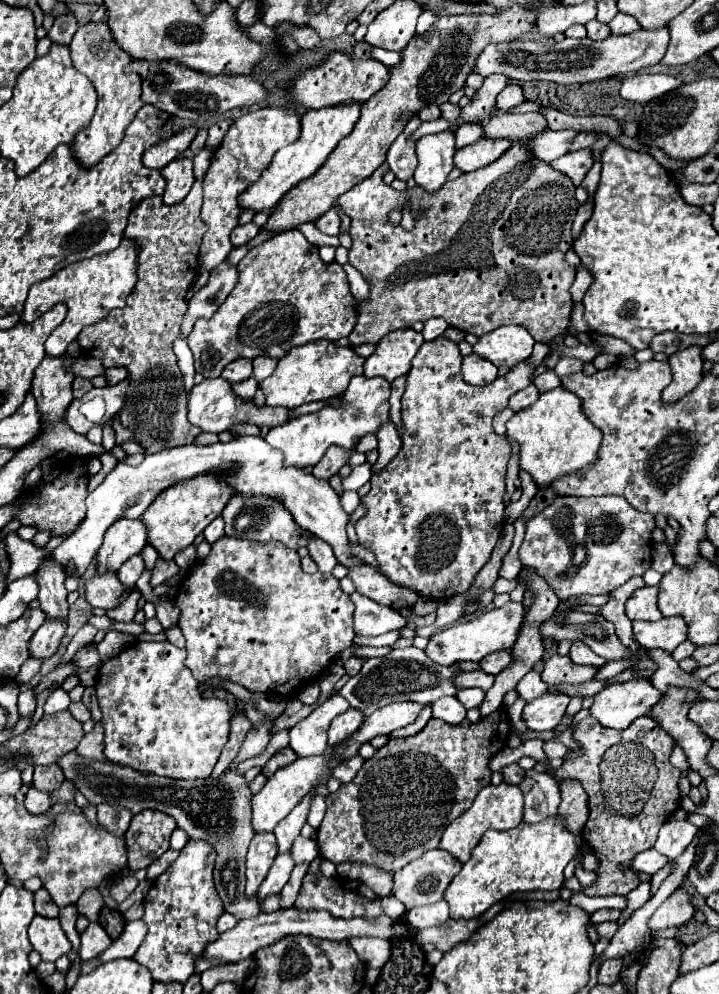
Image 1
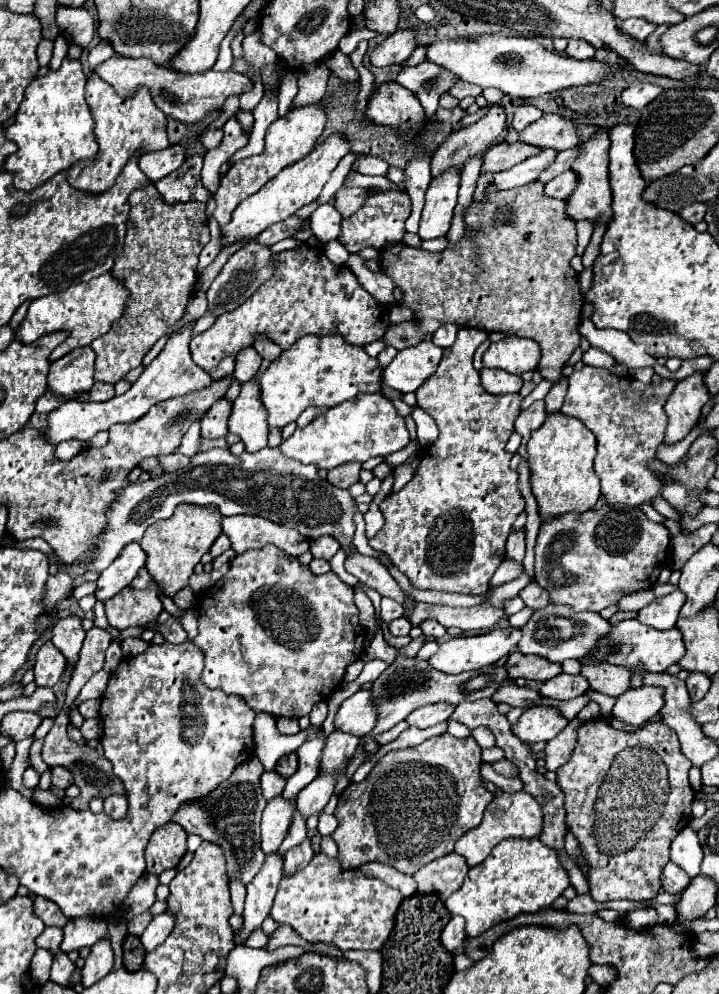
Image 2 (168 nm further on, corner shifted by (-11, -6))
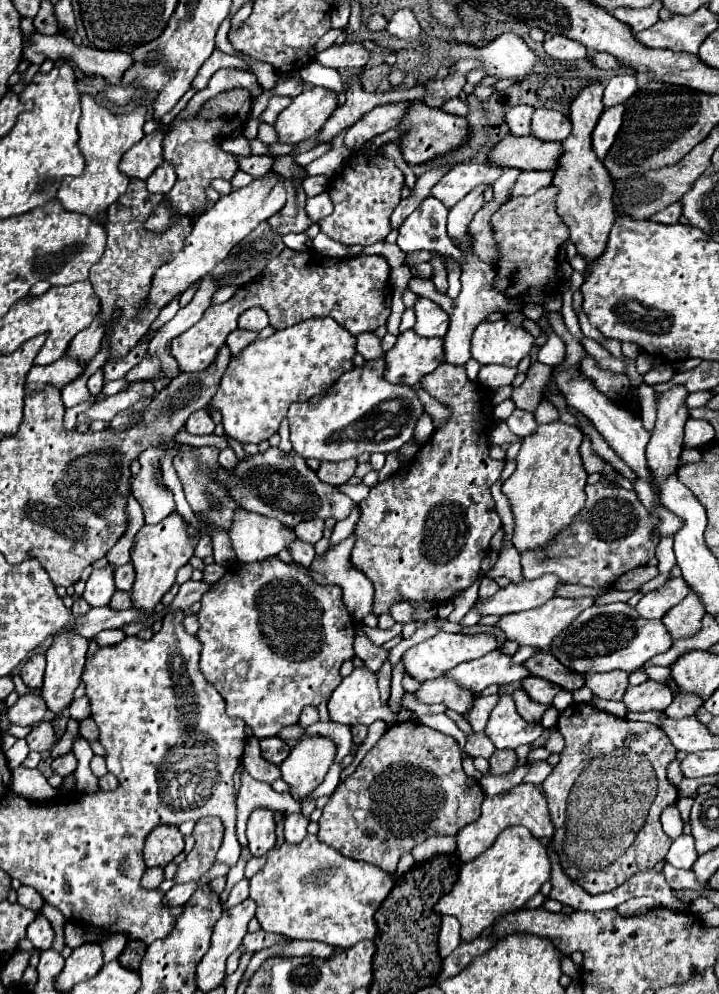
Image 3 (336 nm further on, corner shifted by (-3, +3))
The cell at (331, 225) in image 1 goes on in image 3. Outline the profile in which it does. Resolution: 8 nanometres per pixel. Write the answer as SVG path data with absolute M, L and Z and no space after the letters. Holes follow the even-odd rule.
M324 191L324 193L316 195L316 197L310 197L306 201L306 213L308 213L308 217L310 217L312 223L318 223L324 217L328 217L332 213L332 201L330 201L328 193Z

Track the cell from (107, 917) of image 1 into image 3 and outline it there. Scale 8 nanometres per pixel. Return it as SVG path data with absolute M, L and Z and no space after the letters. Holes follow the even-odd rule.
M132 939L132 941L126 943L126 949L124 949L122 955L118 957L118 961L120 961L122 967L132 969L132 971L138 971L144 953L146 953L146 943L140 941L140 939Z

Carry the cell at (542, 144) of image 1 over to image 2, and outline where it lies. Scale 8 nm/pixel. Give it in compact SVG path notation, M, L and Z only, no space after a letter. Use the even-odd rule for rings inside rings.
M540 150L536 158L528 158L520 162L520 166L494 174L490 180L492 190L510 190L510 188L530 184L536 178L536 174L540 174L548 166L548 162L552 162L554 156L556 156L554 150Z

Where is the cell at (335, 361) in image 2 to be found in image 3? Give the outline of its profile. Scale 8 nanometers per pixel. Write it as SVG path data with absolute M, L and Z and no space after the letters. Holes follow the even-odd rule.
M316 317L306 319L302 323L296 323L288 329L276 331L268 339L256 339L252 345L248 345L242 355L232 357L220 387L216 395L210 401L210 409L222 411L222 423L224 433L238 439L240 443L260 443L264 439L270 439L272 433L278 431L280 421L286 417L288 407L294 401L308 401L312 395L322 395L330 385L336 383L336 379L354 367L354 355L356 355L356 337L344 331L332 317Z

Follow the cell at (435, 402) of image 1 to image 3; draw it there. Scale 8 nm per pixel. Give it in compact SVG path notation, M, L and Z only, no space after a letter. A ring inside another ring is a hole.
M446 359L432 373L428 373L420 385L436 401L450 409L450 417L420 447L412 463L402 469L404 475L392 475L384 483L370 489L370 495L360 503L362 515L354 529L356 543L352 549L352 563L374 583L376 617L386 613L386 609L398 599L442 603L452 599L458 589L468 589L478 577L480 561L488 553L492 535L502 527L490 493L490 487L500 479L504 469L502 461L490 459L488 455L488 431L494 423L490 399L482 395L484 391L478 383L466 377L466 369L462 365L448 365Z

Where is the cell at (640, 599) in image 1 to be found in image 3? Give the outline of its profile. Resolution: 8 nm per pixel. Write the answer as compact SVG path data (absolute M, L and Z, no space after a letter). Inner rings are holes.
M682 577L678 579L668 579L662 587L656 591L646 593L640 603L636 605L636 611L644 619L662 619L664 613L674 607L678 601L682 601L688 593L688 585Z

